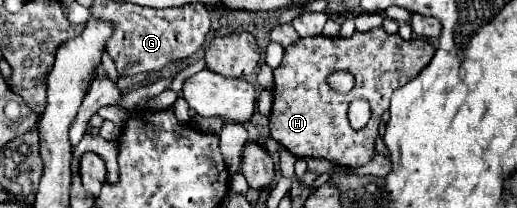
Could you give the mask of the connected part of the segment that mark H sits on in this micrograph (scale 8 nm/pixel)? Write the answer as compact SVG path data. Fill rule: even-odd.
M383 29L367 33L353 33L353 37L305 37L285 49L281 65L275 73L275 103L269 117L271 137L291 151L295 157L319 157L343 167L361 167L371 161L375 153L375 139L379 135L381 115L389 109L391 93L411 79L433 59L435 49L421 39L403 41L399 35L387 35ZM335 71L349 71L355 75L355 87L347 95L339 95L327 85L327 75ZM363 97L371 103L369 123L355 131L347 119L347 105L351 99Z

